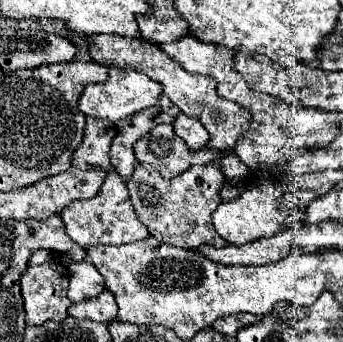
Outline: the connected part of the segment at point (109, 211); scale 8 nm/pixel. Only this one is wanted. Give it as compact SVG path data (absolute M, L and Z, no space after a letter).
M110 170L104 178L104 184L100 186L100 192L90 198L90 200L76 200L68 204L62 210L62 220L66 224L68 236L80 244L82 248L98 246L98 244L128 244L128 242L138 242L148 238L148 230L144 224L140 224L132 204L130 204L130 194L124 184L124 180L118 176L118 172Z

